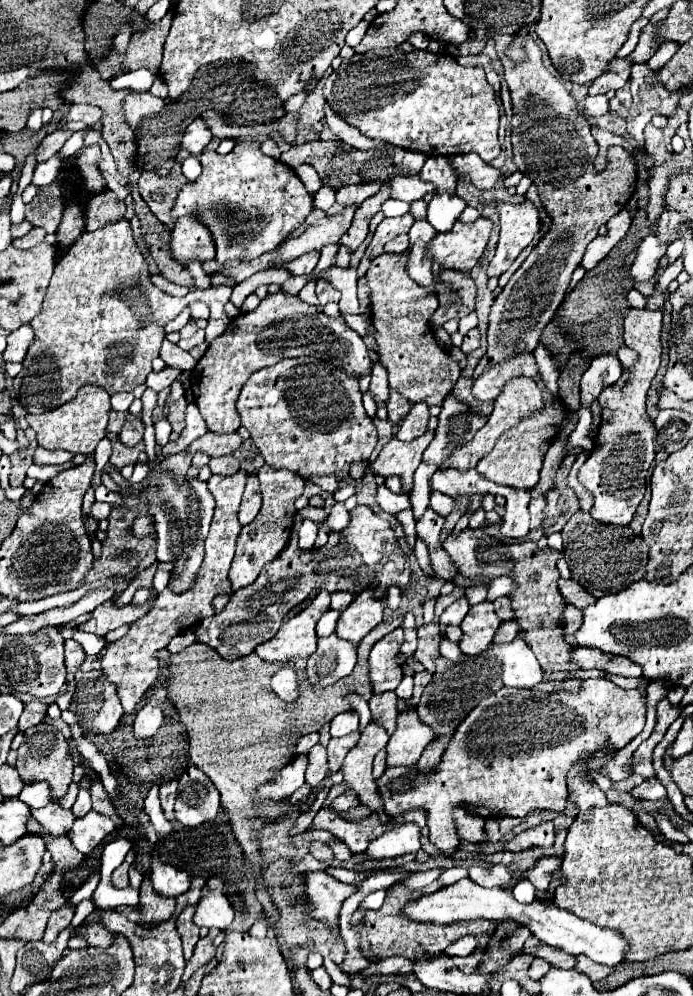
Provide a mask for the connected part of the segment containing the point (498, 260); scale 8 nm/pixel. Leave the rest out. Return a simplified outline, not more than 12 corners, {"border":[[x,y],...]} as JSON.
{"border":[[527,200],[497,204],[501,234],[487,276],[501,276],[539,232]]}

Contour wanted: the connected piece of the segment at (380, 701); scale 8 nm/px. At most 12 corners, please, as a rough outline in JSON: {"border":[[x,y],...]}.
{"border":[[373,694],[369,700],[373,718],[395,732],[397,694]]}

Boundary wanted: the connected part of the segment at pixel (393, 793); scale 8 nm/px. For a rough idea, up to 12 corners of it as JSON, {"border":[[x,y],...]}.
{"border":[[501,688],[431,776],[387,768],[383,810],[561,812],[567,772],[645,726],[639,690]]}

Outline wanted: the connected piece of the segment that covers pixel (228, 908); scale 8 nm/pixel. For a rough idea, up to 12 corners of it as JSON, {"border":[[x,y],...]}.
{"border":[[207,892],[193,922],[227,930],[233,906],[223,892]]}

